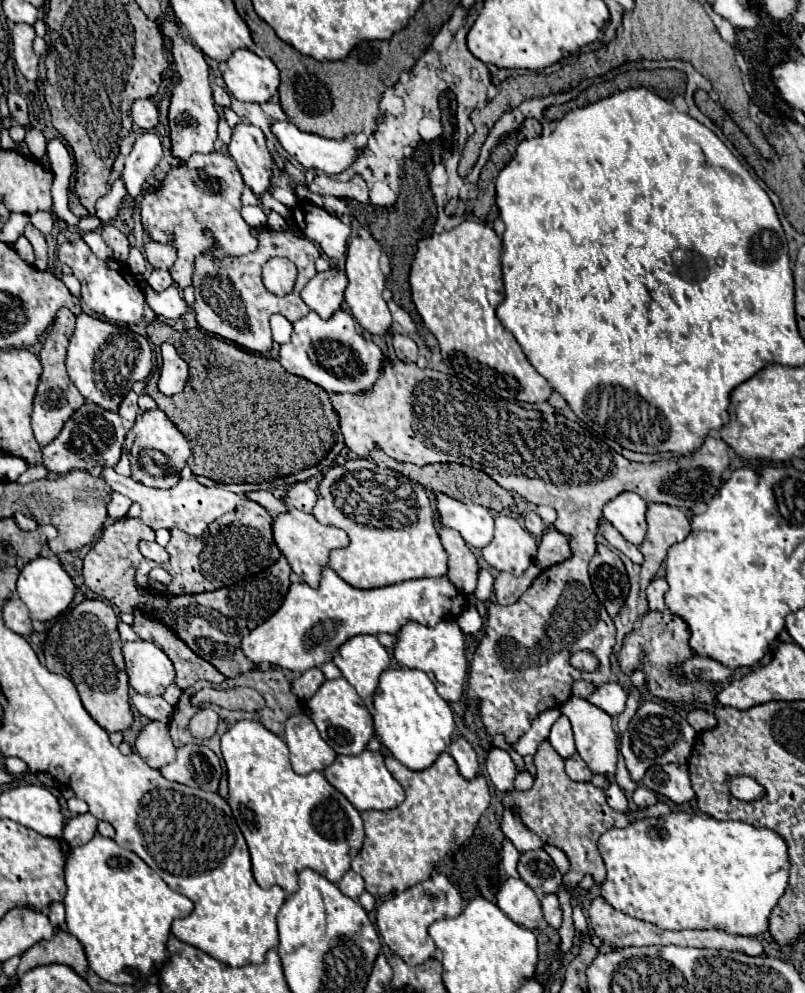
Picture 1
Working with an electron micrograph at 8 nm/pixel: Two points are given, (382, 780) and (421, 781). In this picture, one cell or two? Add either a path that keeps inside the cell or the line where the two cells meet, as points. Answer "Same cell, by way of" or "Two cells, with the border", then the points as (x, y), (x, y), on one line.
Two cells, with the border (360, 813), (369, 810), (391, 810), (391, 808), (396, 808), (405, 800), (405, 791), (401, 784), (387, 770), (384, 757)

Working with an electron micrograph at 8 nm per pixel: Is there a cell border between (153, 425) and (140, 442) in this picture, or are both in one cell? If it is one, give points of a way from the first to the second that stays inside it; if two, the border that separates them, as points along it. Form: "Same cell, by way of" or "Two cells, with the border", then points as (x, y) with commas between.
Same cell, by way of (145, 433)

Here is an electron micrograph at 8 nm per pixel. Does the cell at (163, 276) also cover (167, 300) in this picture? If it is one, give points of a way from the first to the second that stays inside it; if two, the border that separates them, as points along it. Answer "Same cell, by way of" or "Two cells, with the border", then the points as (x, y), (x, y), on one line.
Two cells, with the border (145, 276), (149, 286), (157, 292), (166, 290), (174, 283)

